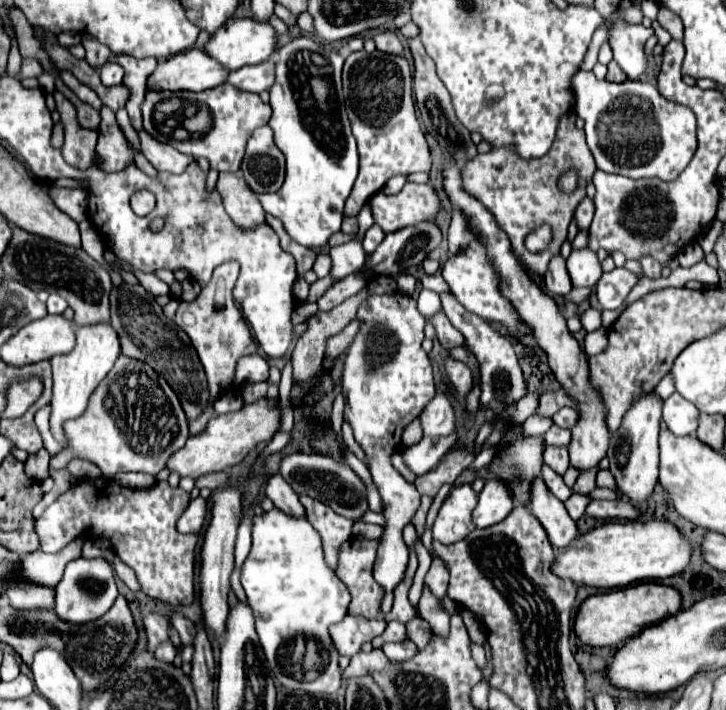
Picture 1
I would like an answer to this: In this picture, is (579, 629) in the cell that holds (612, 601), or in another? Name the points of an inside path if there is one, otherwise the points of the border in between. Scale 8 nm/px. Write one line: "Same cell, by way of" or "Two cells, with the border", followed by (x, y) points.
Same cell, by way of (597, 612)

